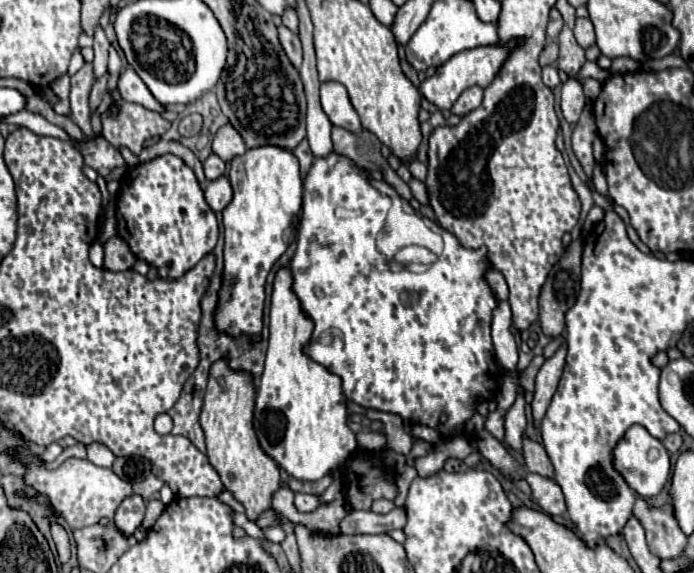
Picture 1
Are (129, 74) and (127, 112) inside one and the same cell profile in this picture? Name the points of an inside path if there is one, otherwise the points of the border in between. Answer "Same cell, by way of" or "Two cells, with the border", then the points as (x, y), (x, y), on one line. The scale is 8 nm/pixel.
Two cells, with the border (116, 89), (126, 101), (137, 103), (147, 110), (161, 114)

